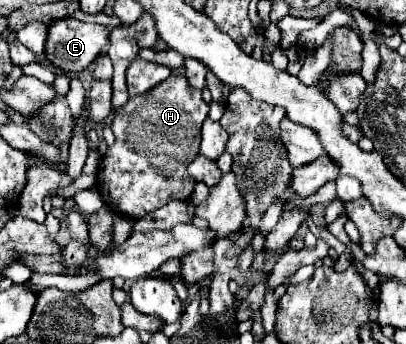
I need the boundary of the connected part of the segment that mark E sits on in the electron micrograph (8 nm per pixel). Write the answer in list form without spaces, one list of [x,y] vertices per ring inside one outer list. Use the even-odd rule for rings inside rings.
[[[74,17],[58,19],[58,21],[48,25],[48,37],[46,37],[44,53],[46,53],[46,59],[54,67],[62,69],[68,75],[76,75],[76,73],[84,71],[100,55],[100,51],[108,43],[108,35],[110,35],[110,31],[106,27],[102,27],[102,25],[82,23],[82,21],[76,21]]]

